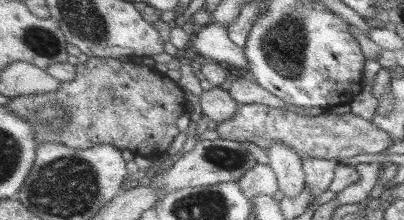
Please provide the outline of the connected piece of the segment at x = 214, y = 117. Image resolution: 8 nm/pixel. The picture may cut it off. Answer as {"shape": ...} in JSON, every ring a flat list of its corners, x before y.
{"shape":[[212,87,208,91,203,91,200,96,200,106,202,116,218,124,232,119,232,116,235,116,239,110,239,105,230,97,228,91,220,87]]}

